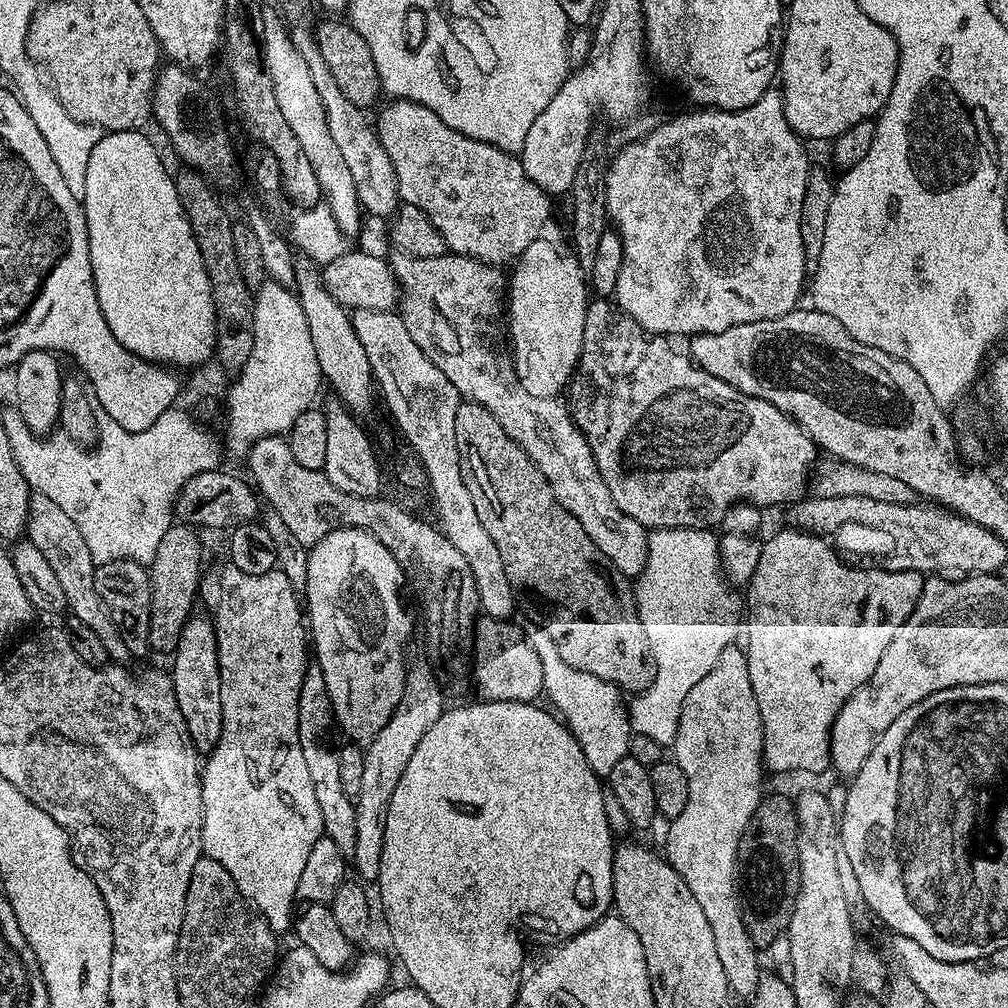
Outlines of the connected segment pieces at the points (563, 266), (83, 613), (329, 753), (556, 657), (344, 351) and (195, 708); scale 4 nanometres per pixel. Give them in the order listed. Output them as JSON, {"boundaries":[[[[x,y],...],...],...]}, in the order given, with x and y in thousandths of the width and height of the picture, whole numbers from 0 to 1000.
{"boundaries":[[[[537,234],[528,240],[513,257],[511,262],[513,262],[513,264],[508,272],[508,278],[506,274],[504,280],[504,333],[507,339],[506,345],[508,348],[513,376],[519,385],[527,391],[527,393],[534,394],[536,396],[549,396],[556,391],[554,389],[559,385],[559,383],[561,386],[561,383],[564,380],[566,373],[570,370],[571,362],[575,358],[577,331],[580,330],[580,309],[585,301],[585,290],[581,279],[581,272],[574,264],[573,255],[563,243],[560,245],[550,237],[543,236],[543,234]]],[[[33,487],[27,493],[26,511],[28,514],[27,535],[32,536],[34,542],[38,542],[38,546],[42,546],[42,550],[46,553],[46,558],[50,558],[58,577],[62,577],[62,589],[65,589],[67,598],[66,606],[71,607],[70,610],[74,614],[89,621],[89,625],[93,625],[93,629],[97,629],[101,641],[105,641],[107,650],[112,656],[122,656],[122,651],[126,652],[128,645],[119,631],[119,626],[115,624],[115,618],[105,597],[101,597],[101,593],[93,581],[93,569],[97,561],[89,554],[89,546],[85,543],[85,534],[81,534],[81,526],[77,526],[77,522],[73,522],[73,517],[62,507],[62,502],[50,498],[50,494],[46,494],[46,490],[41,488]]],[[[310,657],[302,671],[296,696],[296,726],[298,728],[300,748],[304,751],[304,764],[308,767],[308,776],[312,776],[312,789],[315,795],[315,804],[319,804],[321,828],[335,839],[342,851],[352,847],[351,837],[355,835],[355,808],[353,795],[347,789],[347,782],[341,779],[341,762],[337,759],[337,750],[333,747],[335,719],[327,688],[323,685],[323,673],[316,659]]],[[[525,618],[522,630],[534,653],[538,653],[540,687],[548,693],[547,701],[555,707],[559,717],[567,725],[573,740],[577,740],[581,756],[585,756],[592,770],[601,772],[605,764],[609,764],[609,759],[617,756],[617,752],[623,749],[623,741],[629,729],[627,716],[623,713],[624,699],[621,697],[620,688],[610,679],[589,669],[581,669],[577,665],[571,665],[569,661],[563,661],[558,649],[554,647],[554,641],[550,641],[550,633],[546,633],[546,629],[542,629],[542,625],[538,625],[536,620]]],[[[298,256],[293,259],[294,261],[294,278],[293,285],[295,293],[298,297],[298,303],[300,304],[300,312],[304,312],[304,323],[308,323],[308,335],[312,338],[312,351],[315,351],[315,363],[317,364],[317,372],[321,374],[324,378],[325,376],[329,379],[330,383],[337,388],[336,396],[340,398],[342,404],[347,406],[350,410],[358,411],[357,409],[365,409],[369,405],[369,383],[371,387],[371,372],[369,370],[369,364],[367,363],[367,355],[363,355],[363,347],[359,347],[359,339],[355,339],[355,331],[351,327],[349,322],[349,314],[347,313],[346,307],[338,304],[329,293],[323,288],[321,283],[321,276],[318,270],[318,267],[314,263],[311,262],[309,258],[305,256]]],[[[197,609],[188,611],[181,625],[181,633],[177,633],[177,641],[170,648],[169,655],[173,692],[177,692],[177,704],[181,704],[185,724],[195,746],[210,747],[220,728],[220,673],[217,671],[217,639],[213,618],[207,612],[205,615]]]]}

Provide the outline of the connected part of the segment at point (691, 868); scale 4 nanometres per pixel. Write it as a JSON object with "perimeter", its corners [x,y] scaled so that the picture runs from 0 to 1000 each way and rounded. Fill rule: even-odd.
{"perimeter":[[[727,641],[716,645],[716,649],[712,649],[712,657],[708,657],[708,665],[704,665],[704,669],[700,669],[700,673],[696,673],[696,677],[692,677],[688,683],[683,684],[679,692],[674,695],[673,701],[675,703],[675,711],[673,712],[673,724],[671,725],[671,733],[669,735],[669,743],[671,742],[669,755],[672,760],[677,762],[677,767],[681,768],[681,774],[684,776],[684,795],[677,808],[673,808],[671,813],[668,813],[663,817],[663,845],[661,844],[661,852],[669,863],[673,863],[673,867],[677,867],[677,875],[681,875],[681,879],[685,879],[685,887],[688,887],[688,891],[692,891],[692,899],[696,899],[696,907],[700,907],[700,915],[704,915],[704,923],[708,923],[708,938],[712,941],[712,950],[716,953],[716,960],[720,962],[722,976],[726,980],[727,985],[731,989],[740,988],[740,990],[746,990],[752,978],[756,958],[754,958],[753,950],[750,949],[752,947],[751,938],[740,923],[738,908],[734,902],[736,886],[734,883],[734,873],[732,872],[732,850],[736,827],[756,793],[754,777],[758,774],[760,762],[758,759],[758,717],[754,707],[754,697],[748,688],[748,681],[744,679],[744,661],[742,660],[741,646],[734,641]]]}

